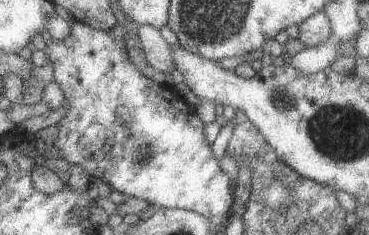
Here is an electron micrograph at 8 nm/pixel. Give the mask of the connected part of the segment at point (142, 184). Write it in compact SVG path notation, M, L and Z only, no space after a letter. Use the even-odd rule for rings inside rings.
M127 17L127 24L125 28L123 26L116 26L110 31L104 31L101 29L96 29L75 20L69 22L70 35L64 39L49 39L46 41L45 54L48 56L48 60L51 60L54 64L54 81L58 84L59 88L62 89L64 98L66 99L66 104L68 109L66 110L65 116L60 120L60 127L58 128L58 135L54 140L54 146L56 146L59 151L59 156L62 158L63 163L76 164L83 168L90 177L95 176L105 181L112 190L117 190L123 194L129 194L130 197L138 198L142 201L147 201L149 204L157 207L165 207L166 209L187 209L190 211L198 212L208 219L227 219L231 214L231 204L233 202L233 188L232 182L229 175L222 169L222 164L220 161L215 160L213 156L213 150L211 150L210 144L207 142L204 128L205 125L203 120L197 116L194 110L194 106L190 105L184 96L181 96L174 86L162 85L161 83L155 82L151 78L147 78L145 74L139 71L139 68L132 64L129 57L123 48L127 44L125 40L125 32L127 30L132 31L132 33L138 34L139 25L130 17ZM148 152L148 157L143 157L141 159L141 153L145 154Z

